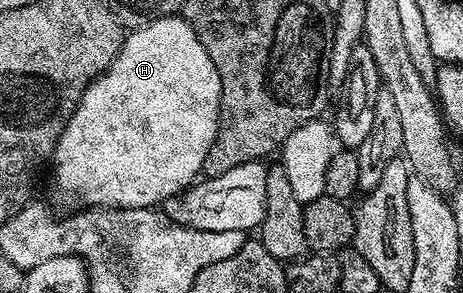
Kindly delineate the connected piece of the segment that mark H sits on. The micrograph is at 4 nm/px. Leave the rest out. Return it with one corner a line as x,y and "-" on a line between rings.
170,17
130,31
112,65
83,93
53,150
51,168
58,189
74,195
86,208
156,208
189,190
205,170
205,158
221,122
219,73
191,25
184,18

